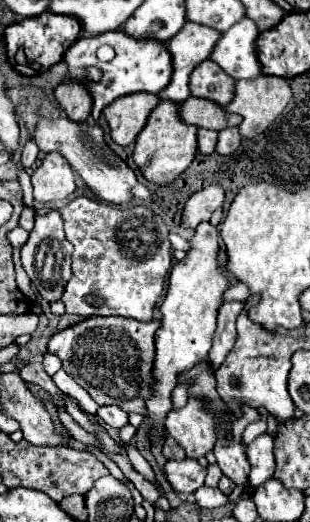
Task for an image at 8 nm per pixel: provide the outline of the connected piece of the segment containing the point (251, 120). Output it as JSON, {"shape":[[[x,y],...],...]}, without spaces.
{"shape":[[[259,75],[255,79],[247,79],[247,81],[237,81],[235,83],[235,97],[233,101],[225,107],[227,113],[239,113],[243,117],[241,125],[239,125],[239,133],[245,139],[251,139],[259,133],[263,133],[273,119],[285,109],[285,105],[291,101],[291,87],[287,79],[275,79],[269,75]]]}

